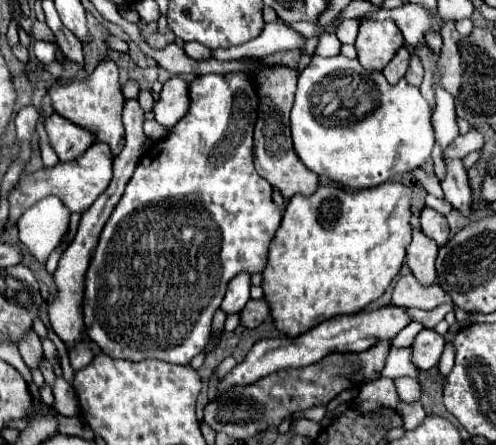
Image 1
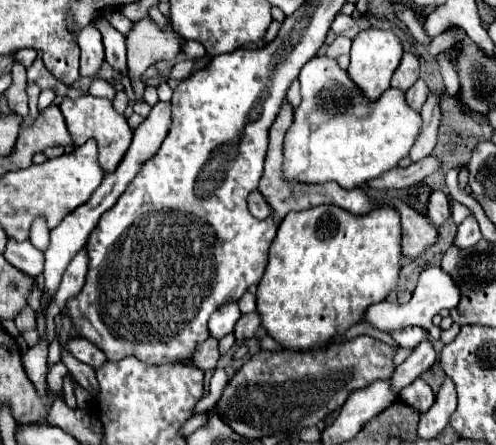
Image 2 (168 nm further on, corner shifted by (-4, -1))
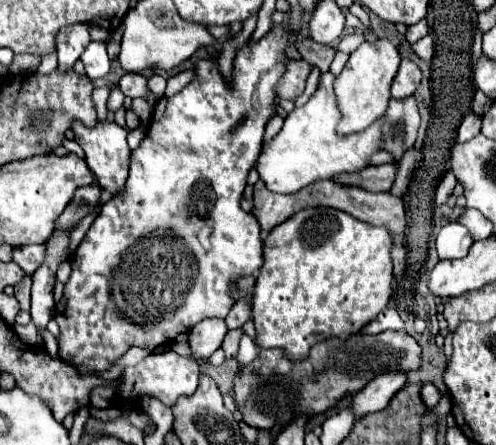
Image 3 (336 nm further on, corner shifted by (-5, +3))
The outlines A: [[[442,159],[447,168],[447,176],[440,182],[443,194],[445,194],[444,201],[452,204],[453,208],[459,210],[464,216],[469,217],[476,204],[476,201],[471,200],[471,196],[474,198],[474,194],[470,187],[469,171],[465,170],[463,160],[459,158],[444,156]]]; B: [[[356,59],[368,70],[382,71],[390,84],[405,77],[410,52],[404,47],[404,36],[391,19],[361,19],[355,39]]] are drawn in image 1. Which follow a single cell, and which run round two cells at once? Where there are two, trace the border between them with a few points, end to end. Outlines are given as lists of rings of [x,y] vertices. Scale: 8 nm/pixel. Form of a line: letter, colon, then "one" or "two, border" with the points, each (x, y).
A: one
B: two, border (403, 47), (392, 56), (382, 70)

